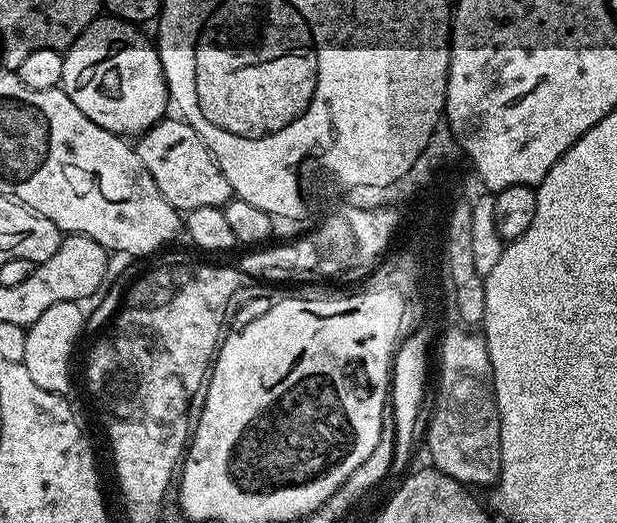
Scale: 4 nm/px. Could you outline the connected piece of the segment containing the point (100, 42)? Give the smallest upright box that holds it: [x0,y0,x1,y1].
[61,16,169,136]

